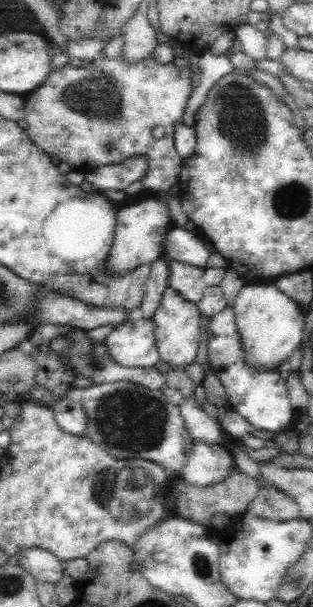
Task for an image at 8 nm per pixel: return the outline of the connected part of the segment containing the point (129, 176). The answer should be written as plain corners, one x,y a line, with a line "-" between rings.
132,156
118,164
93,168
85,173
86,182
104,190
125,190
145,175
147,160
145,156

